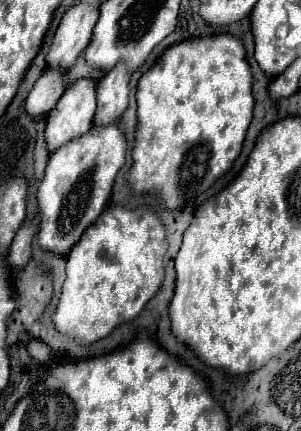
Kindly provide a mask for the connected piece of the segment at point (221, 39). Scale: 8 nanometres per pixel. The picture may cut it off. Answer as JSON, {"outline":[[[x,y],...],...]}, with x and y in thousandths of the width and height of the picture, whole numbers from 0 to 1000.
{"outline":[[[711,81],[605,95],[545,118],[538,155],[492,160],[458,188],[458,290],[439,346],[439,387],[419,401],[445,452],[512,443],[565,490],[611,485],[664,448],[691,443],[744,411],[804,350],[804,332],[837,281],[837,169],[817,146],[817,118],[777,81]]]}

